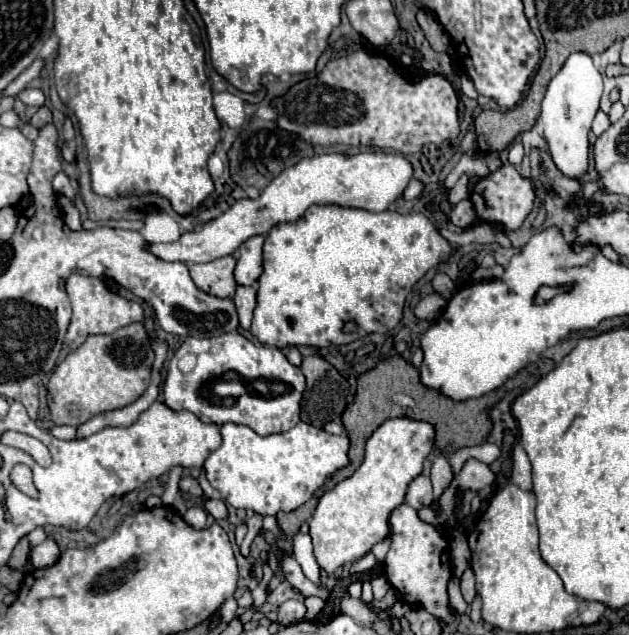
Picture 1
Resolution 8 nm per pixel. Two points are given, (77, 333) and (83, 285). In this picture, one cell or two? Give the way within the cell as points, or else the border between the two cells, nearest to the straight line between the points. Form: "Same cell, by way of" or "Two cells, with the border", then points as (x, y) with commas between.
Same cell, by way of (82, 327), (76, 301)

